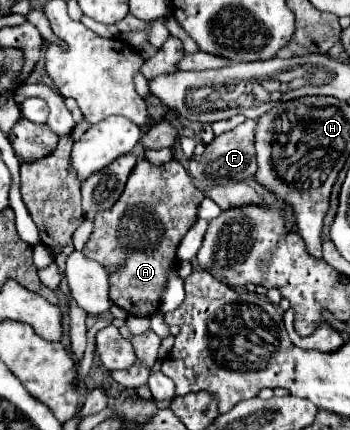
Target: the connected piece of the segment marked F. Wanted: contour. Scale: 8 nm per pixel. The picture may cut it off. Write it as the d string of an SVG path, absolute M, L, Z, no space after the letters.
M247 119L237 129L215 137L215 141L205 149L203 155L193 157L189 161L189 175L195 179L195 183L197 185L231 185L255 175L257 171L255 127L257 127L257 119Z

